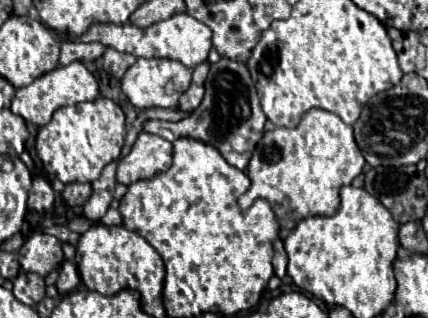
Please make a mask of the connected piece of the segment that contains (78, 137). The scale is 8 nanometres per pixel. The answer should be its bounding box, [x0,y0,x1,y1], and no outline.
[35,97,125,183]

